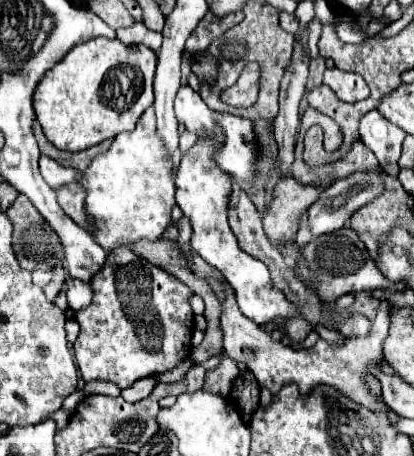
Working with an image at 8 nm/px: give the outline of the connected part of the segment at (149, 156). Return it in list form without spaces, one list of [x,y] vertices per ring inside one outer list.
[[[153,106],[142,113],[138,125],[130,133],[114,137],[110,149],[94,157],[90,167],[84,171],[82,185],[88,191],[86,213],[98,225],[94,239],[104,249],[116,249],[126,241],[138,241],[138,237],[160,237],[170,225],[170,211],[174,207],[174,183],[172,183],[172,161],[164,155],[164,147],[156,135],[156,115]]]

